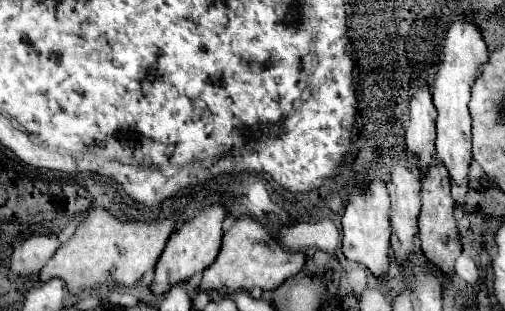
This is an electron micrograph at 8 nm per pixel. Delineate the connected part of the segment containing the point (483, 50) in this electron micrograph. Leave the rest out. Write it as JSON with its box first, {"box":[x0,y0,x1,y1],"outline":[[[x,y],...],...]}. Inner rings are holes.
{"box":[433,19,487,185],"outline":[[[457,19],[443,43],[443,57],[437,71],[437,77],[433,81],[433,103],[437,107],[437,161],[443,161],[443,165],[449,169],[449,175],[453,183],[461,185],[467,181],[469,175],[469,163],[471,163],[471,117],[467,111],[469,103],[469,89],[477,77],[477,67],[487,61],[487,45],[483,41],[483,33],[479,25],[473,19]]]}

